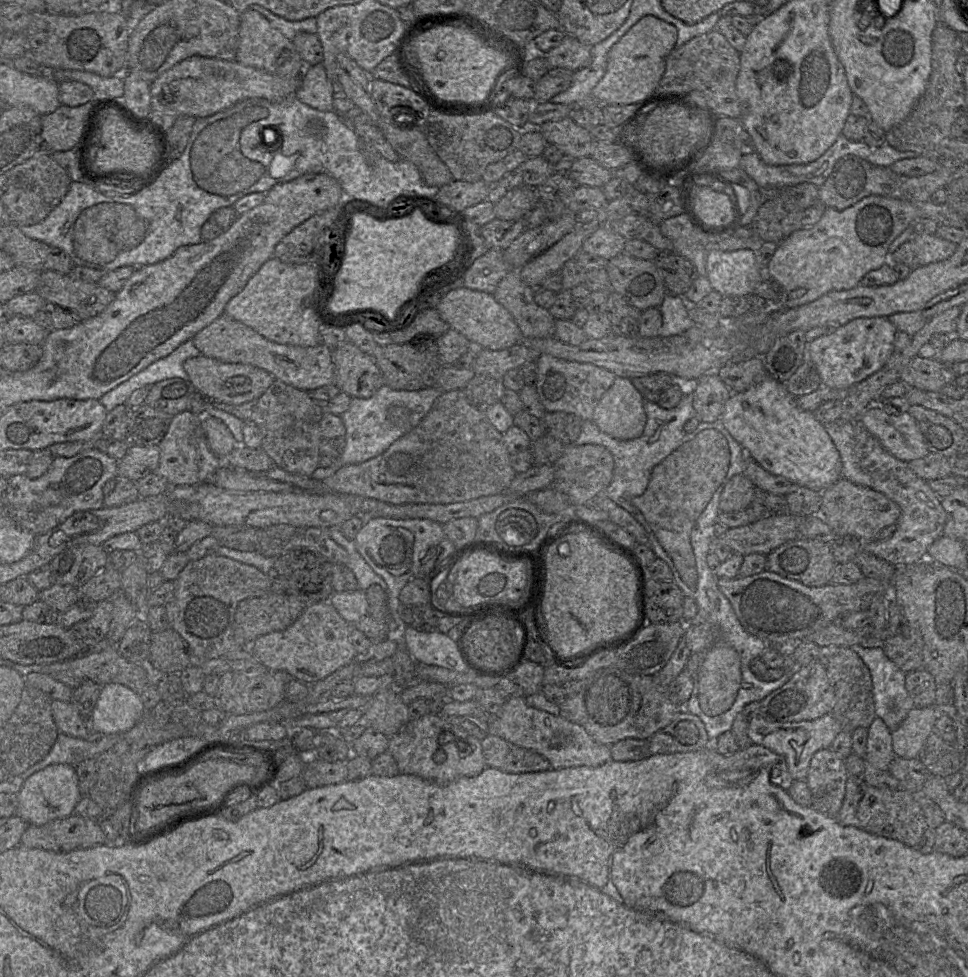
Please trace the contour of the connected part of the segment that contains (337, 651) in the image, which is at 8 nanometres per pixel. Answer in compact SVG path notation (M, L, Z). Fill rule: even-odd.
M329 601L314 602L308 604L298 619L286 630L258 637L251 643L249 650L268 670L284 672L292 679L312 685L354 661L357 652L350 639L351 626Z

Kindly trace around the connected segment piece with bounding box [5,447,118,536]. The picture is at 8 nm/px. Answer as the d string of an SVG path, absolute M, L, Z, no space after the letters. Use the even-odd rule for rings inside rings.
M86 449L73 457L54 457L48 471L37 479L26 474L8 478L5 509L17 526L37 536L48 533L77 512L104 506L104 484L117 478L118 460L98 450Z

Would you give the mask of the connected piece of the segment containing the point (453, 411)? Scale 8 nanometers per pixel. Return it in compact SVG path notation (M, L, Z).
M463 390L442 392L421 422L397 439L382 454L359 464L340 468L322 480L325 491L359 495L391 504L451 504L506 492L516 476L501 434L484 412L468 401Z

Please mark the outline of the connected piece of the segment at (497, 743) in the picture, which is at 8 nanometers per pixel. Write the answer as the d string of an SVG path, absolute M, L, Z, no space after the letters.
M488 734L481 740L486 766L507 773L541 772L551 768L540 754Z

